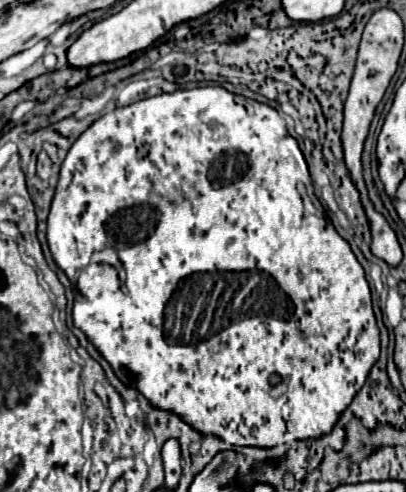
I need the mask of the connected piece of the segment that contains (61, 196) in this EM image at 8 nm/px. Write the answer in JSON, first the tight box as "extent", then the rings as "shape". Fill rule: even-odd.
{"extent":[47,86,379,448],"shape":[[[205,86],[205,88],[193,88],[193,90],[175,90],[173,94],[159,94],[147,100],[139,100],[133,102],[129,106],[123,108],[115,108],[113,112],[101,116],[97,122],[93,122],[71,146],[71,150],[67,152],[67,158],[61,166],[61,174],[59,174],[59,182],[57,182],[57,190],[51,202],[51,212],[47,217],[47,243],[53,260],[57,262],[57,266],[67,274],[67,278],[71,280],[73,288],[75,288],[75,298],[73,298],[73,324],[77,328],[81,328],[85,332],[85,336],[89,338],[89,342],[99,350],[99,354],[111,364],[113,372],[117,374],[117,378],[121,382],[125,382],[125,378],[129,380],[129,384],[133,384],[147,400],[151,406],[159,408],[159,410],[167,410],[177,414],[183,422],[187,422],[193,430],[197,430],[203,436],[217,436],[219,440],[233,444],[233,446],[257,446],[257,448],[273,448],[279,446],[283,442],[295,442],[295,440],[309,440],[309,438],[321,438],[325,434],[329,434],[333,430],[333,426],[337,424],[339,416],[347,410],[347,406],[351,404],[351,400],[355,398],[355,394],[361,390],[361,386],[365,384],[369,370],[375,366],[375,362],[379,360],[379,328],[375,324],[375,314],[373,314],[373,306],[371,306],[371,292],[369,292],[369,284],[365,280],[365,272],[361,268],[361,264],[357,262],[355,254],[351,252],[349,244],[335,232],[333,224],[329,222],[321,202],[317,200],[317,196],[313,194],[313,184],[309,178],[309,170],[305,164],[305,158],[299,150],[299,144],[293,136],[289,136],[287,128],[285,128],[285,120],[279,116],[279,112],[267,104],[243,98],[243,96],[235,96],[231,92],[227,92],[221,86]],[[105,248],[113,248],[119,262],[123,262],[125,268],[125,282],[121,284],[119,274],[115,274],[115,270],[111,270],[111,266],[103,266],[93,262],[93,252],[105,250]],[[181,302],[181,318],[177,318],[179,314],[175,314],[173,310],[167,310],[169,304],[179,304]]]}

